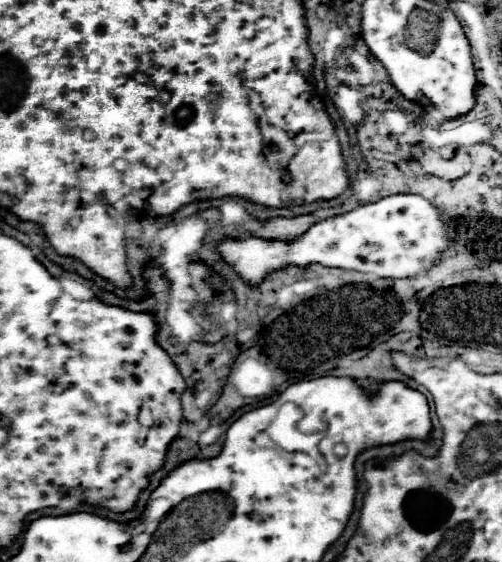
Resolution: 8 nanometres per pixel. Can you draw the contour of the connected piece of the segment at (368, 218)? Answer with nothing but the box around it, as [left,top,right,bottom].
[219,195,451,285]

